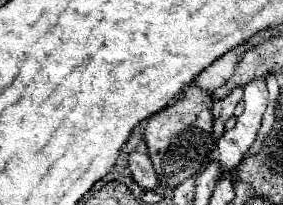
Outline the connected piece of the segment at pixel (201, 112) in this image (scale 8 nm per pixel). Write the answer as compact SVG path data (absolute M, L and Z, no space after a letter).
M187 86L183 96L175 104L163 108L161 112L153 114L147 120L143 136L145 136L149 160L163 188L175 188L185 178L193 176L203 164L205 156L211 152L213 116L209 106L211 106L211 94L207 90L201 90L197 86Z

